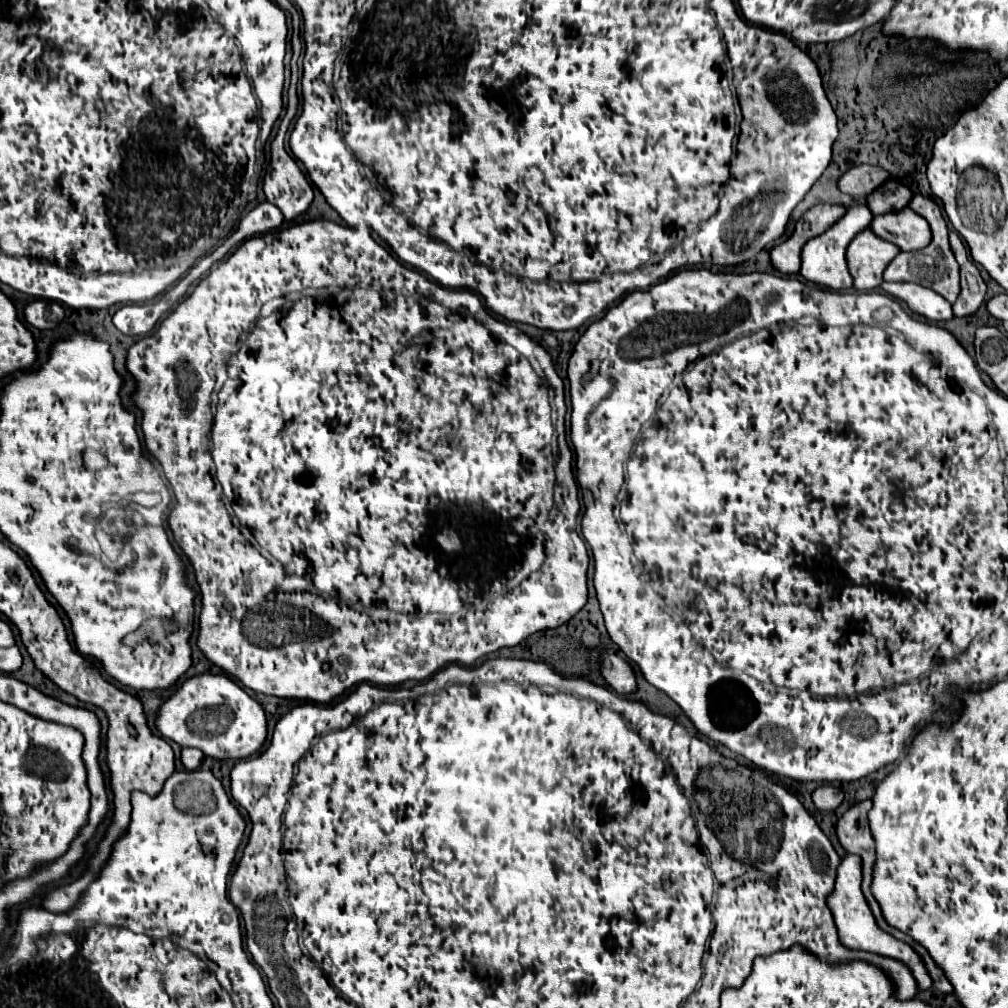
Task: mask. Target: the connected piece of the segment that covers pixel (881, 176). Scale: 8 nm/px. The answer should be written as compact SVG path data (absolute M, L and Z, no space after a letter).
M854 166L850 168L838 182L838 188L850 196L868 196L872 194L878 186L882 186L886 180L890 180L890 172L880 168L880 166Z

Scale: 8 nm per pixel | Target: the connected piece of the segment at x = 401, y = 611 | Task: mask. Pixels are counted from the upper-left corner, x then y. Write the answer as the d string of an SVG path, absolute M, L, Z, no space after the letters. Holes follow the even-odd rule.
M310 220L310 222L304 222L304 224L290 226L290 228L282 230L282 232L280 232L280 230L278 230L278 232L268 232L268 234L264 234L264 236L252 236L252 238L244 240L244 242L242 242L242 244L240 244L226 260L218 262L218 264L208 272L208 276L204 276L204 278L198 282L198 286L192 290L192 294L190 294L186 300L182 300L182 302L176 306L176 310L172 310L172 314L160 324L160 328L158 328L154 334L140 338L140 340L128 350L128 356L126 356L126 370L128 370L128 372L134 376L134 380L136 380L136 390L132 392L132 400L136 402L136 406L138 406L140 412L142 412L142 432L144 432L146 450L162 464L162 470L164 470L164 474L166 474L166 478L168 478L168 482L170 482L170 486L172 486L172 490L174 490L174 498L176 498L176 504L174 504L174 508L172 508L172 512L170 512L170 516L168 516L168 526L170 526L170 530L172 530L172 534L174 534L174 540L180 544L182 552L188 556L188 560L190 560L190 564L192 564L192 568L194 568L194 576L196 576L200 594L202 594L200 632L198 632L196 644L198 644L198 648L202 650L202 654L204 654L214 666L222 668L226 674L234 676L236 680L240 680L246 688L254 690L254 692L260 692L260 694L266 694L266 696L298 698L298 700L312 700L312 702L322 702L322 704L326 704L326 702L330 702L330 700L342 696L348 688L352 688L352 686L356 686L356 684L360 684L360 682L368 682L368 684L376 684L376 686L396 686L396 684L402 684L402 682L406 682L406 680L416 680L416 682L428 680L432 674L436 674L438 670L442 670L446 664L476 666L478 660L484 660L488 654L492 654L492 652L496 652L496 650L500 650L500 648L518 646L518 644L524 642L528 636L532 636L532 634L536 634L536 632L540 632L540 630L558 628L558 626L566 624L568 620L572 620L572 618L586 606L586 602L588 602L588 586L586 586L586 580L588 580L588 578L586 578L586 574L588 574L588 552L586 552L584 540L582 540L582 537L576 531L580 512L578 486L576 486L576 480L574 480L574 474L572 474L572 468L570 468L570 458L568 458L568 460L560 460L560 458L558 458L558 456L560 456L560 450L554 452L554 454L556 454L556 456L554 456L554 454L552 454L552 446L550 446L552 440L554 440L554 426L556 426L558 442L562 444L562 448L568 446L568 444L566 444L566 434L564 434L564 414L566 414L566 406L564 406L564 382L562 382L562 378L556 374L554 364L552 364L552 358L550 358L550 354L548 354L546 348L542 348L542 346L536 344L536 342L532 342L524 332L520 332L516 326L506 324L506 322L502 322L502 326L504 326L502 330L496 330L502 338L506 338L506 340L502 340L500 336L492 334L492 332L486 328L486 324L490 324L490 320L494 320L494 316L490 316L490 312L484 308L484 304L480 302L480 298L478 298L474 292L470 292L470 290L450 290L450 288L442 288L442 286L436 284L434 280L428 280L424 274L420 274L420 272L416 272L416 270L412 270L412 268L400 264L400 262L398 262L398 260L396 260L382 244L378 244L378 242L372 238L370 228L354 230L354 228L346 228L346 226L340 226L340 224L336 224L336 222L328 222L328 220ZM320 288L340 288L340 290L336 290L336 292L330 294L330 296L321 296L323 290L320 290ZM290 292L300 293L300 298L292 300L290 310L278 312L278 314L270 314L268 318L260 318L260 320L254 324L254 328L250 330L250 324L258 318L258 310L260 310L260 306L262 306L264 302L268 302L268 300L274 298L274 296L286 296L286 294L290 294ZM220 364L228 364L228 382L224 382L224 388L222 388L222 392L220 392L220 402L218 402L219 392L212 392L212 388L214 388L214 384L216 384L216 372L218 372L218 366L220 366ZM534 370L538 370L538 372L542 374L542 378L554 388L554 424L552 424L552 418L550 418L552 406L550 406L550 402L548 402L548 384L542 382L542 378L540 378ZM210 392L212 392L212 412L216 412L214 424L212 424L212 440L210 440L210 452L212 452L212 457L210 452L206 449L206 436L210 434ZM214 464L216 464L216 478L218 478L218 482L222 484L222 487L214 480L211 474ZM222 492L224 492L224 498L232 504L232 510L234 510L236 518L240 520L240 524L242 524L244 528L248 528L248 530L254 534L256 542L258 542L264 550L268 550L278 562L282 562L282 566L284 566L284 570L286 570L288 574L296 574L296 576L302 576L302 578L308 576L310 582L314 584L314 588L316 588L318 592L322 592L322 594L326 594L326 596L332 596L332 598L342 598L342 600L330 600L330 598L326 598L326 596L322 596L322 594L318 594L318 592L314 594L314 592L308 592L308 590L302 590L302 592L282 592L278 600L262 600L262 596L270 596L270 588L274 588L274 580L282 580L284 574L280 572L280 568L276 570L276 566L270 564L270 562L256 550L256 546L252 546L248 540L244 540L244 536L242 536L240 530L232 524L232 518L230 518L230 514L228 514L226 508L224 508ZM456 516L458 516L458 544L456 544L456 542L454 542L454 544L452 544L452 542L450 542L450 544L442 544L440 540L442 540L444 536L456 534ZM540 528L542 528L542 548L540 548L540 556L542 556L542 558L540 558L540 564L538 564L538 566L532 566L532 562L528 562L528 554L532 552L532 548L534 548L534 544L536 544L536 538L538 538ZM470 584L474 584L474 588L476 588L476 592L478 592L480 596L490 596L490 604L486 606L486 612L478 612L478 614L474 612L474 614L470 614L470 606L466 606L466 586L470 586ZM348 600L358 600L358 604L366 604L366 606L350 606ZM342 656L350 656L350 668L346 668L346 664L340 662Z

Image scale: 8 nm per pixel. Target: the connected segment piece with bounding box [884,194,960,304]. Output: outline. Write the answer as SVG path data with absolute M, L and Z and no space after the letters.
M914 194L914 198L908 204L914 212L918 212L920 216L924 216L930 222L932 228L932 242L922 248L922 250L914 250L914 252L900 252L884 270L884 280L892 280L892 282L916 282L922 284L926 288L936 290L938 294L942 294L950 304L958 298L960 294L960 266L954 258L954 252L950 248L948 242L948 224L942 216L940 206L936 204L934 198L924 196L924 194Z

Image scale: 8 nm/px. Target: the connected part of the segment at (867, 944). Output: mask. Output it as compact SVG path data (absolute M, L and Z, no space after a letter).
M848 854L840 868L838 868L838 876L836 876L836 888L834 892L828 896L828 906L834 914L834 922L836 922L836 928L838 928L838 934L840 934L840 942L848 948L854 948L854 950L866 950L866 952L876 952L876 954L882 954L882 956L890 956L890 958L896 958L896 960L902 960L904 964L910 964L910 970L914 972L916 980L918 980L918 986L922 990L928 990L932 988L932 978L930 978L930 972L926 970L922 958L904 942L896 940L894 936L886 934L884 930L880 930L880 926L876 924L874 920L874 914L862 894L862 860L858 854Z

